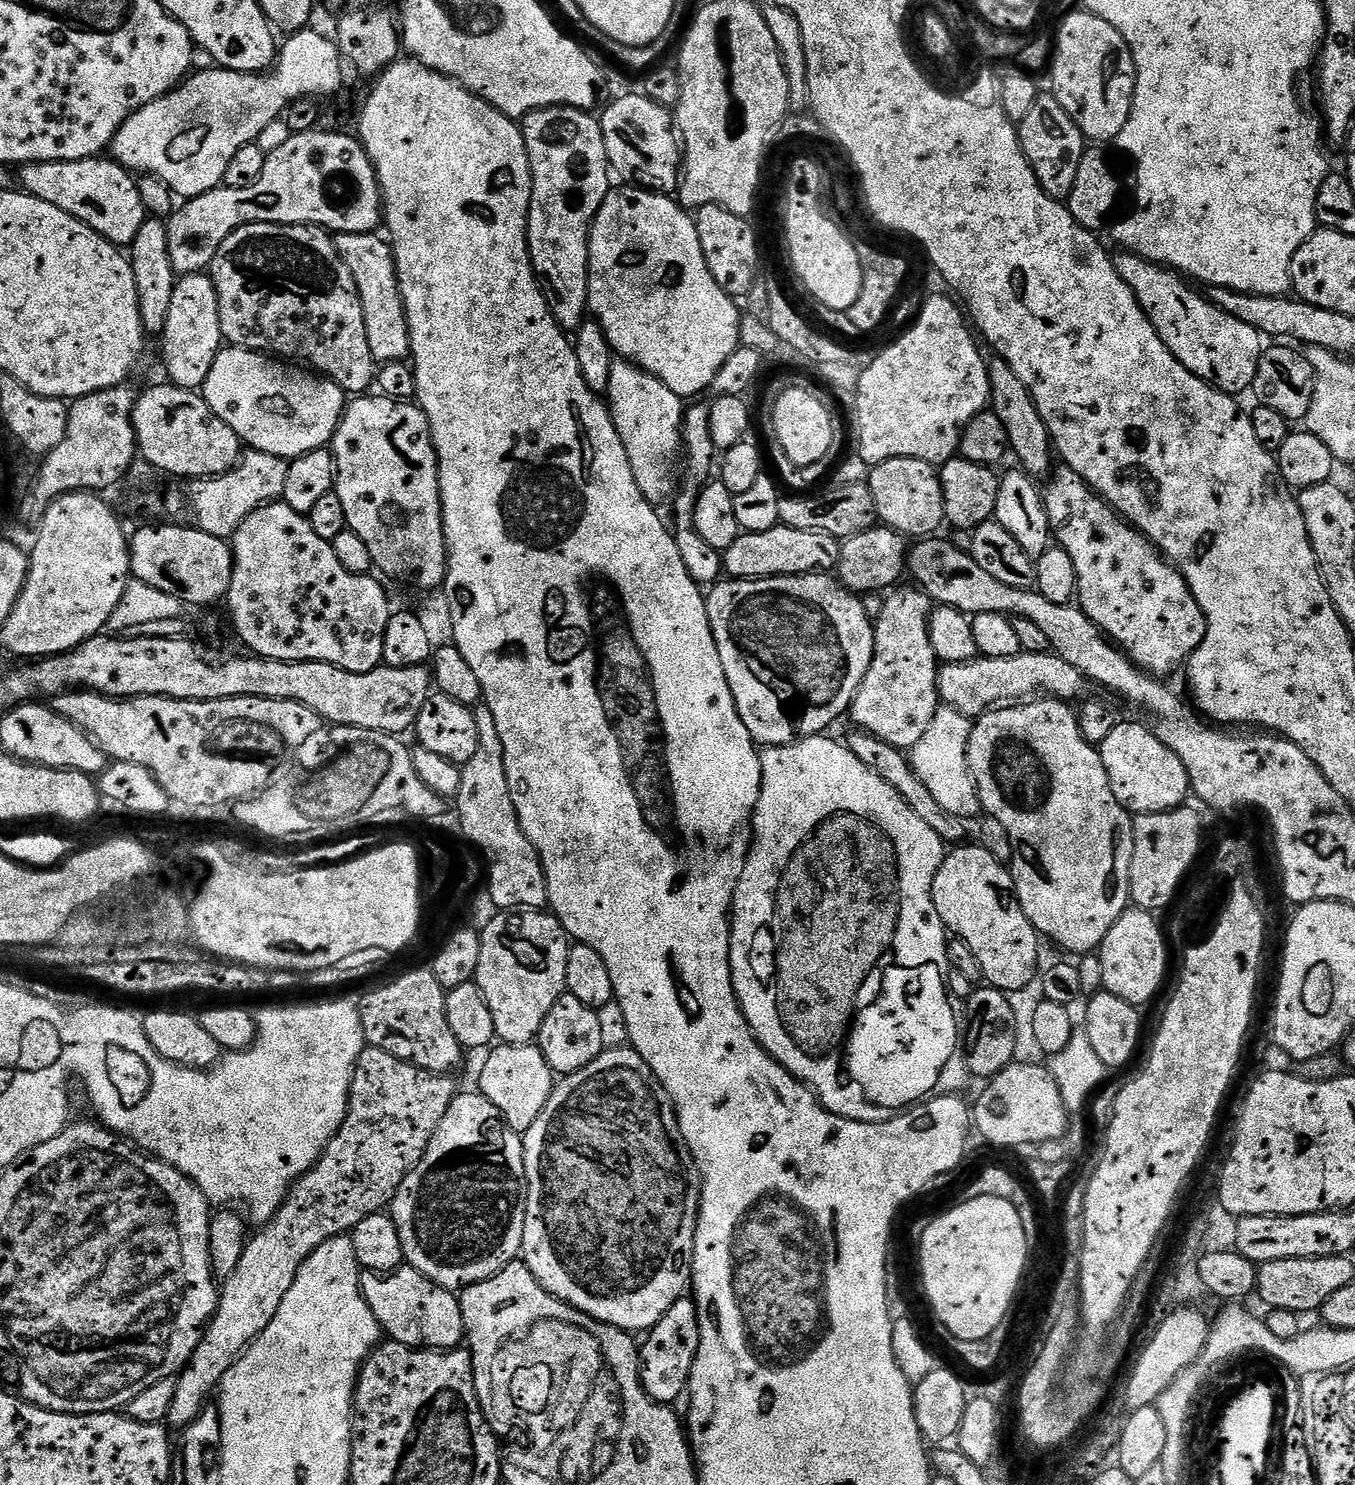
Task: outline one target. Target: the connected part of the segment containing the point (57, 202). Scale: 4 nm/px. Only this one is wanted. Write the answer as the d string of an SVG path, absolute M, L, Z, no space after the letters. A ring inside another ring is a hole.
M94 156L85 160L22 164L18 168L19 187L28 195L42 198L42 202L50 202L50 206L58 206L58 210L78 218L78 222L90 226L117 246L131 246L146 219L136 181L137 177L115 159Z

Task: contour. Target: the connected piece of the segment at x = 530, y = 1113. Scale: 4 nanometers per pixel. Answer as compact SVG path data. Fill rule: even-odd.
M501 1043L496 1047L487 1053L489 1056L480 1068L478 1091L500 1111L500 1116L515 1132L523 1134L534 1126L534 1122L538 1122L538 1114L542 1114L546 1102L550 1102L554 1073L535 1043Z

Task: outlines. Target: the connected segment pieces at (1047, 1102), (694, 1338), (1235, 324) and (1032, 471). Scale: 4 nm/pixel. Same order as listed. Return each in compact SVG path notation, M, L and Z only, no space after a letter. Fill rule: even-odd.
M1013 1062L1009 1068L1002 1070L997 1076L992 1077L991 1080L987 1081L983 1085L984 1093L977 1098L976 1104L974 1100L974 1128L975 1131L980 1131L986 1139L992 1144L997 1144L1000 1148L1016 1148L1019 1144L1029 1144L1029 1146L1035 1146L1046 1142L1047 1140L1064 1140L1068 1135L1068 1119L1070 1119L1070 1113L1066 1102L1062 1102L1062 1094L1060 1088L1056 1085L1056 1079L1052 1076L1051 1071L1047 1067L1044 1068L1040 1064L1020 1064L1021 1062Z
M681 1298L662 1314L662 1318L649 1328L639 1345L640 1385L654 1402L675 1405L676 1399L683 1397L688 1390L688 1379L698 1354L700 1341L700 1323L696 1313L696 1302L692 1298ZM645 1339L645 1340L644 1340ZM644 1340L644 1344L643 1344Z
M1121 251L1119 255L1114 260L1118 274L1136 293L1136 301L1150 318L1162 342L1166 342L1170 354L1174 354L1186 370L1220 392L1247 393L1258 374L1258 362L1262 355L1260 332L1214 306L1207 295L1200 293L1199 296L1181 273L1133 256L1131 252Z
M996 358L988 365L988 377L990 378L990 411L998 414L998 419L1002 422L1002 427L1006 430L1008 447L1011 455L1016 455L1016 460L1021 469L1033 478L1047 477L1053 471L1054 449L1052 446L1052 436L1048 432L1046 422L1042 422L1042 414L1038 414L1038 406L1026 390L1022 378L1014 372L1006 361Z

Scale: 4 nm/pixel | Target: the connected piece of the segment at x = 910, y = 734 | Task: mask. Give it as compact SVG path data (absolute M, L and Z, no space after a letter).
M897 587L885 595L882 614L874 622L874 654L862 686L858 686L852 699L850 717L857 729L890 742L895 748L912 749L930 730L934 714L940 707L938 678L942 667L934 654L928 620L932 615L933 603L921 588Z

